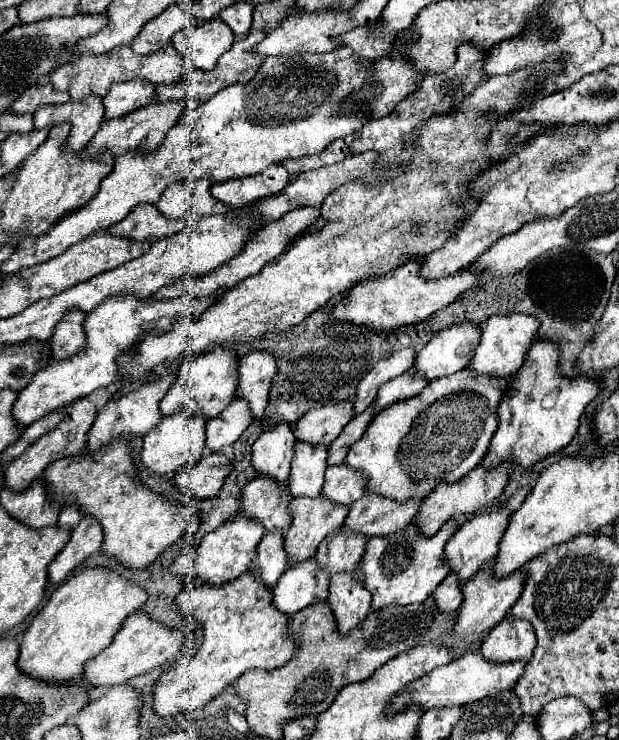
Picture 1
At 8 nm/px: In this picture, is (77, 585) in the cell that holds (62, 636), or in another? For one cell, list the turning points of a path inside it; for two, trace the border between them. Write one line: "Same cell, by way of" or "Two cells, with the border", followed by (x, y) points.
Same cell, by way of (80, 611)

